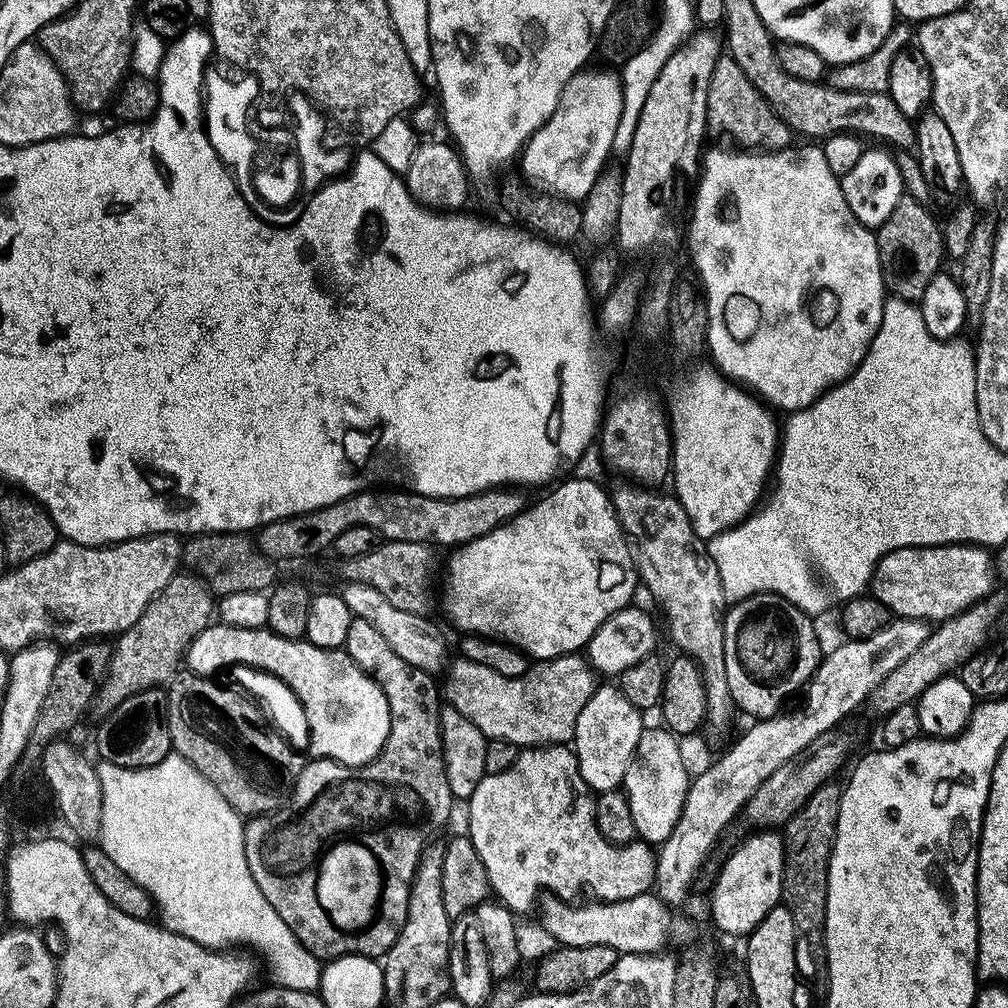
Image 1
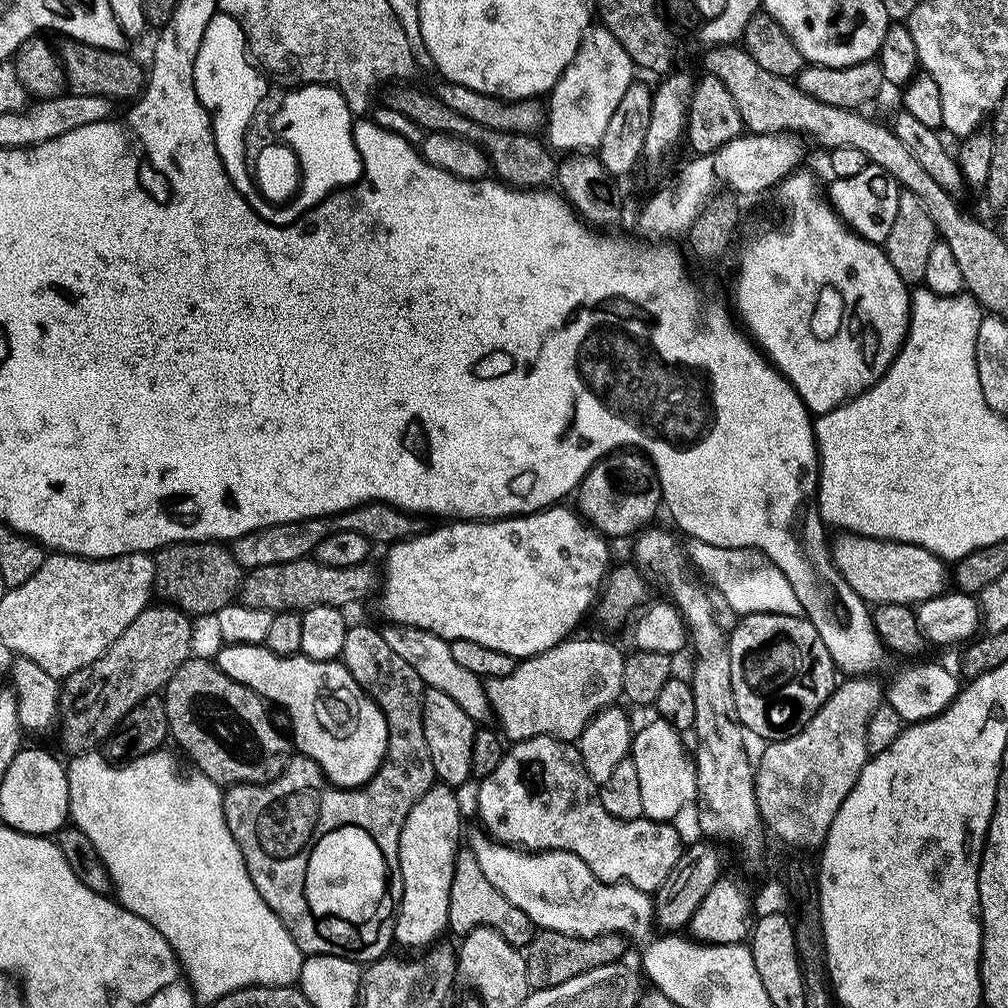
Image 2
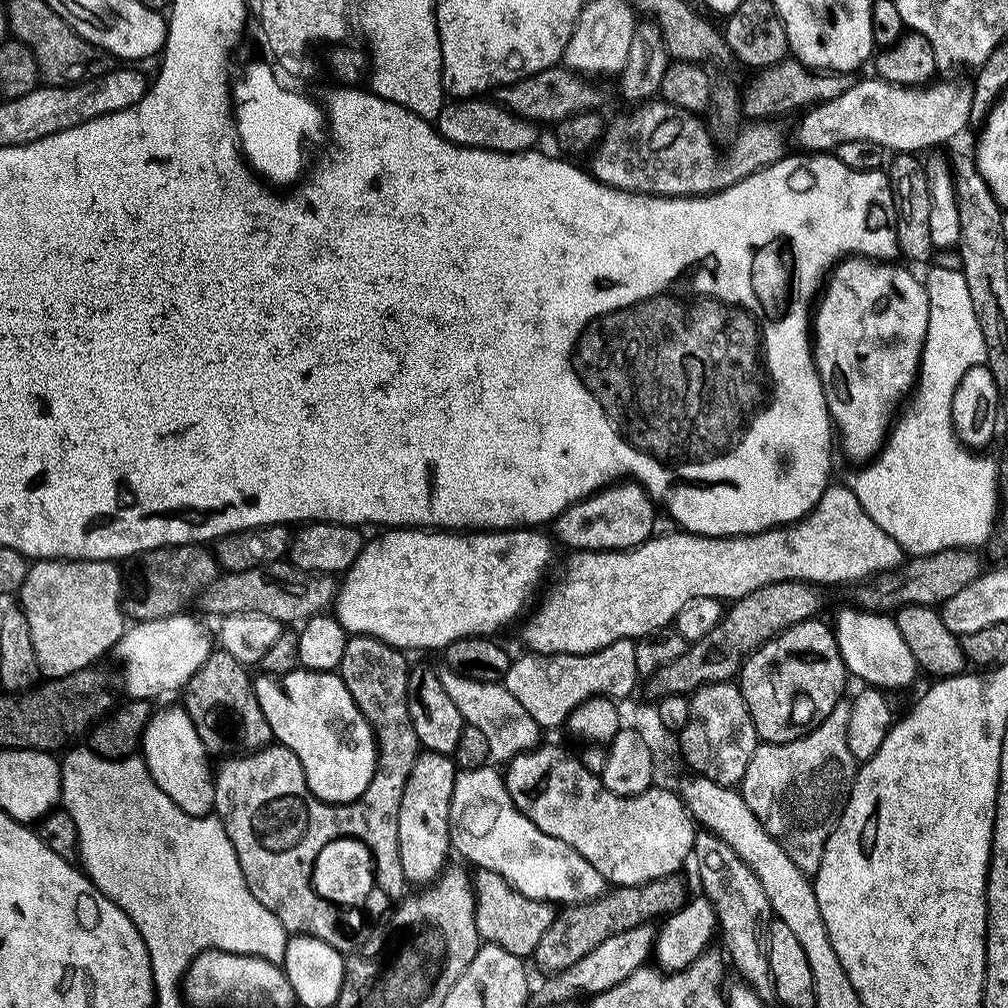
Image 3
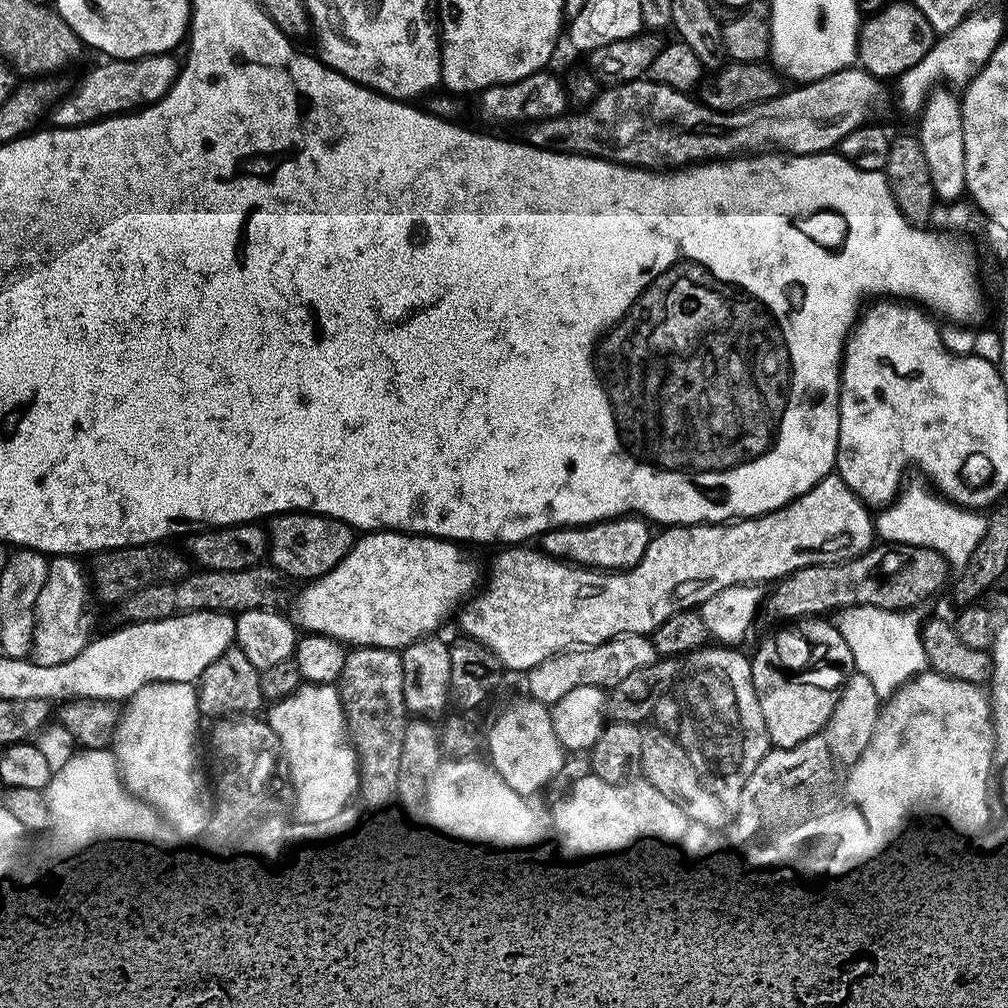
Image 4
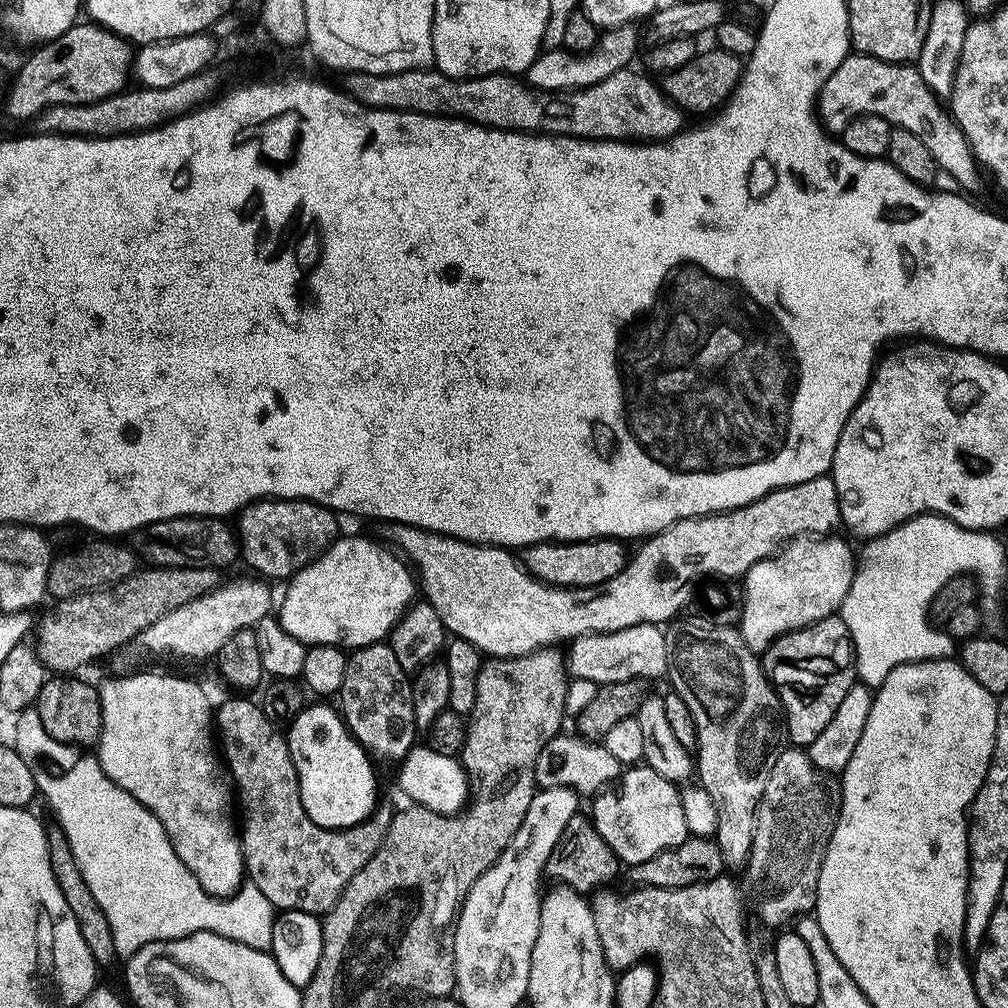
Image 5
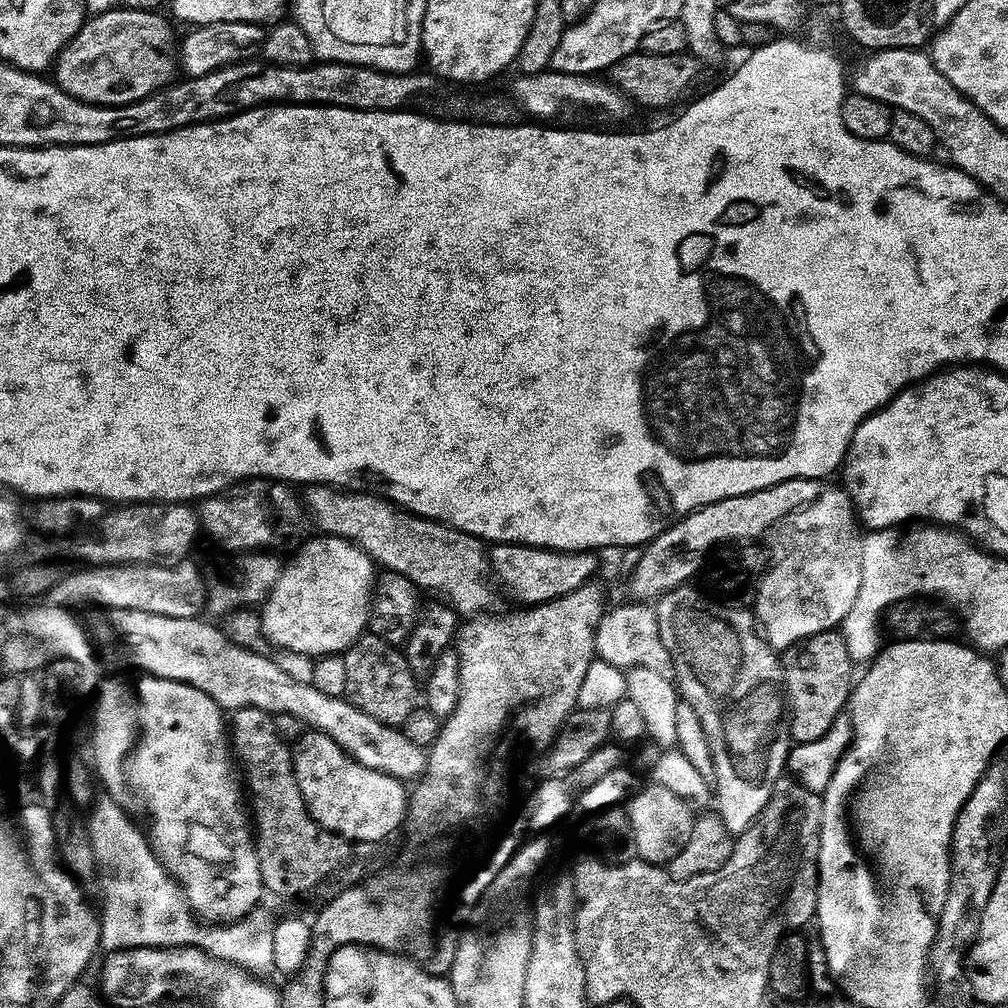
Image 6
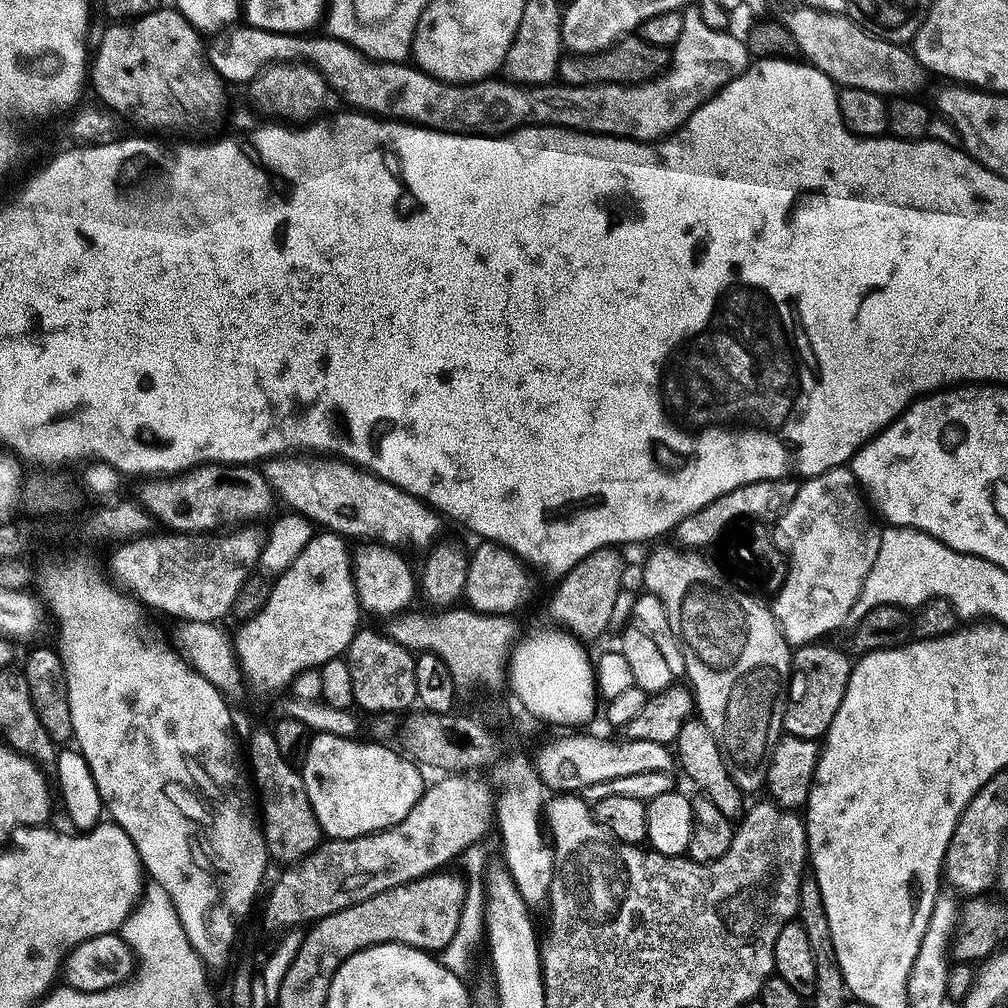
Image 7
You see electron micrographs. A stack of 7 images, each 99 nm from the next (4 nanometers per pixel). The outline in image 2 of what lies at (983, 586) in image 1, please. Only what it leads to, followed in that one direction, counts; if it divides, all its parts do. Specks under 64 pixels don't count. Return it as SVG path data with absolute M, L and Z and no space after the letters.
M840 534L834 540L834 559L836 568L850 582L850 586L870 606L882 604L906 604L921 606L936 596L942 596L950 588L950 568L945 561L930 550L919 548L913 544L900 544L896 540L872 540L869 536Z

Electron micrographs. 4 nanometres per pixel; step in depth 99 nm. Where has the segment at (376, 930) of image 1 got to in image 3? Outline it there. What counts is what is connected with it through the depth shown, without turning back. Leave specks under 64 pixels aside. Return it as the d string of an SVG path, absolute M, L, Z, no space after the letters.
M352 636L346 646L346 658L342 658L342 666L338 670L358 710L362 710L362 714L376 733L378 749L376 773L366 794L362 794L362 798L358 798L352 804L332 804L332 812L340 812L340 824L336 824L336 828L324 828L324 832L328 832L328 840L337 841L344 832L348 832L348 828L360 828L360 820L352 820L348 812L356 812L356 808L368 808L368 804L372 804L376 818L375 884L370 882L370 892L360 904L346 904L348 912L344 912L344 902L332 900L322 892L312 892L314 900L324 906L330 906L334 914L332 938L322 938L321 941L326 942L326 946L334 946L334 950L345 954L360 952L371 942L372 927L403 898L404 888L406 888L399 854L399 811L402 808L402 798L406 793L407 783L422 753L420 739L410 718L408 705L410 663L408 664L407 659L409 660L409 657L401 649L392 648L386 642L375 640L372 636Z

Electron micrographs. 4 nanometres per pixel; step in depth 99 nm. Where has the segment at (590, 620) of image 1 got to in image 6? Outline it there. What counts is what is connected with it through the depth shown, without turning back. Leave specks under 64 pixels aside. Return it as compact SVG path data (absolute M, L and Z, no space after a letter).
M321 535L320 540L312 540L300 553L296 556L296 561L293 564L289 563L284 569L280 583L276 585L271 596L266 601L266 609L263 613L264 617L264 638L270 645L273 644L276 650L283 650L286 652L294 652L296 654L306 654L313 658L319 658L321 656L335 656L337 654L343 654L365 635L370 628L370 617L374 612L374 593L378 587L378 566L371 560L371 558L359 548L358 545L350 543L348 540L343 540L337 536Z

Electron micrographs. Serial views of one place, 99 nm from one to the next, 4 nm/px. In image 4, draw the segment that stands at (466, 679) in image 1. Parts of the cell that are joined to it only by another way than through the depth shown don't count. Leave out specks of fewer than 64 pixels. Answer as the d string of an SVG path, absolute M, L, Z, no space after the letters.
M619 636L617 640L611 640L600 644L597 648L582 648L569 650L560 655L542 662L537 668L527 673L526 680L532 690L531 695L545 706L553 706L562 702L566 694L573 693L578 687L598 687L603 690L611 690L630 678L646 666L655 664L658 657L656 647L653 646L648 636Z

